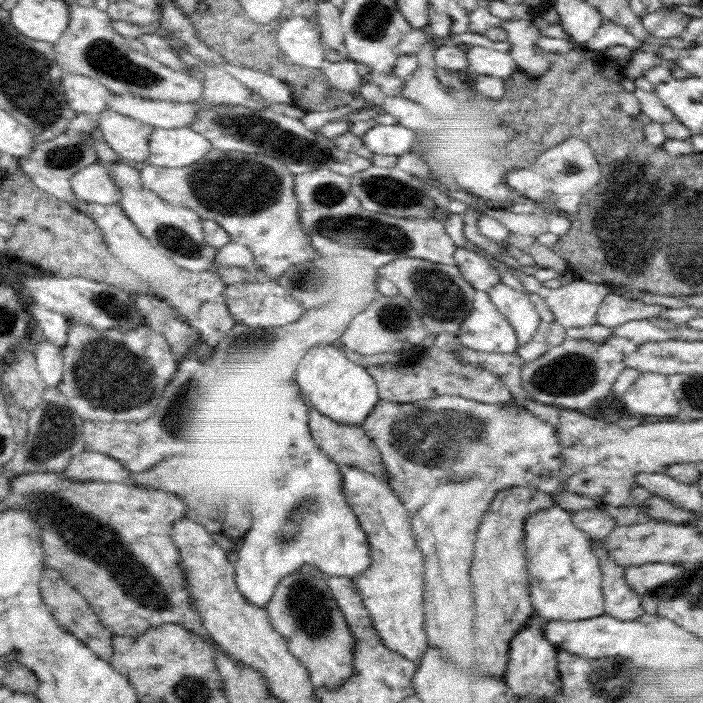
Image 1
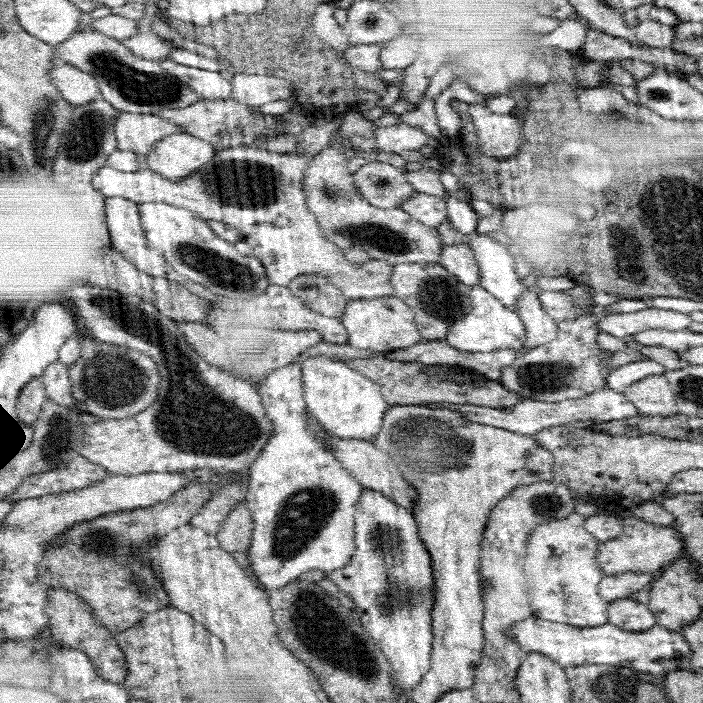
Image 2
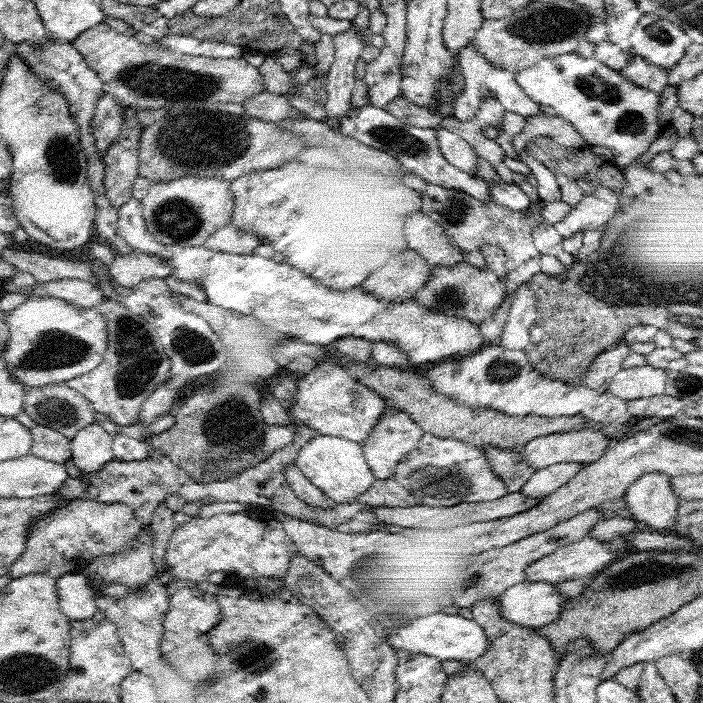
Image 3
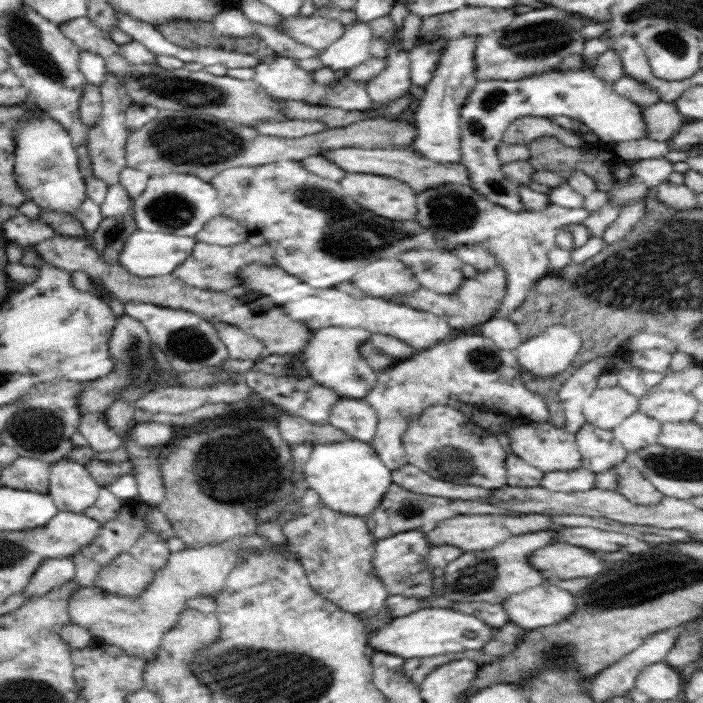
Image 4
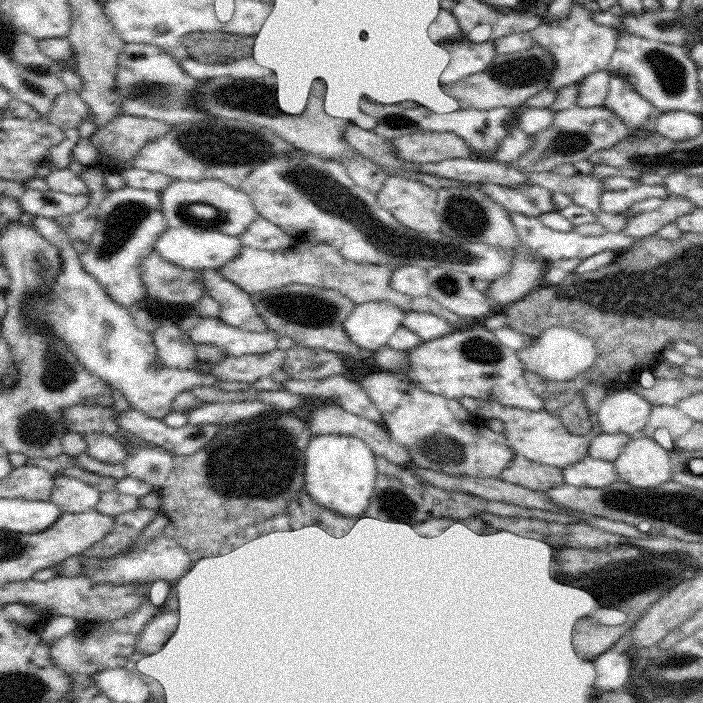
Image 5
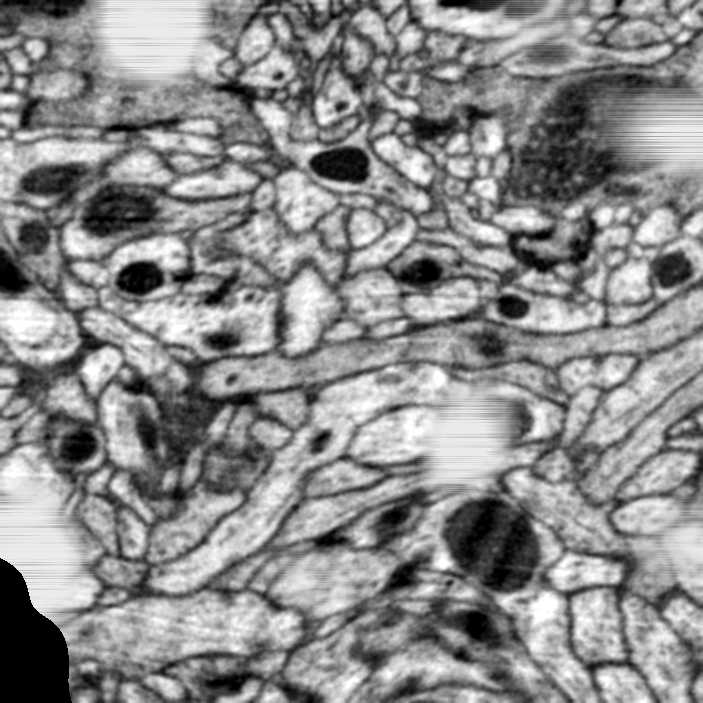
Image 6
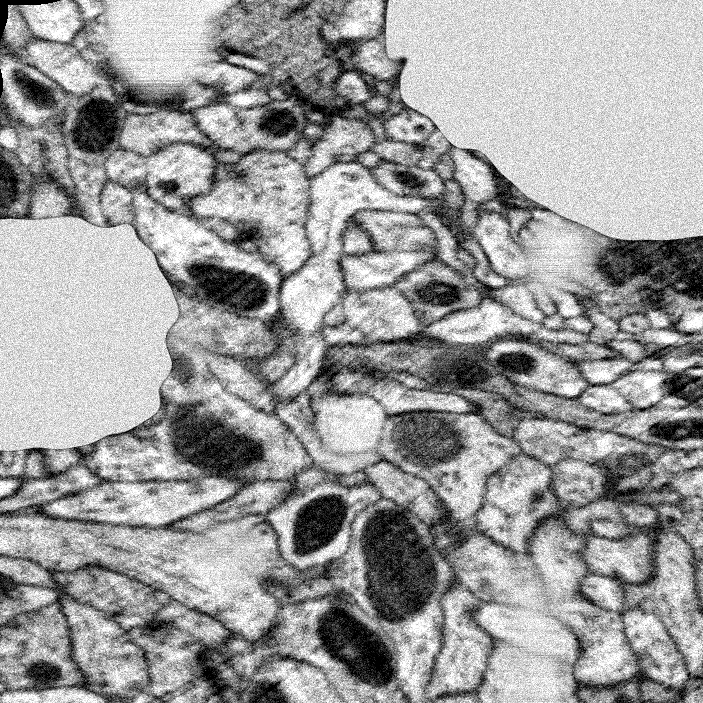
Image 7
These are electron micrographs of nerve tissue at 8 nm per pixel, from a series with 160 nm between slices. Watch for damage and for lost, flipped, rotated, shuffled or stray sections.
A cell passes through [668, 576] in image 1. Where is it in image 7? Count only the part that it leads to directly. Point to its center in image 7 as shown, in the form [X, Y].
[605, 592]

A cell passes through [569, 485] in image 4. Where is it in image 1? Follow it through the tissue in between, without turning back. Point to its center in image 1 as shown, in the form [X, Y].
[500, 571]

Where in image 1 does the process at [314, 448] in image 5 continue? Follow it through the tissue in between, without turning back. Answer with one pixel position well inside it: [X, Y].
[346, 393]

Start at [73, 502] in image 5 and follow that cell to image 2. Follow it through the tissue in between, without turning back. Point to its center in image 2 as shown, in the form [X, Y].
[58, 385]

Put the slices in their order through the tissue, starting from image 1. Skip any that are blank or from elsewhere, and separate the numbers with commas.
1, 2, 7, 6, 3, 4, 5

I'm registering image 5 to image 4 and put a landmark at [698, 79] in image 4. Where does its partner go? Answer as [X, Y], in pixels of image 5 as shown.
[690, 95]

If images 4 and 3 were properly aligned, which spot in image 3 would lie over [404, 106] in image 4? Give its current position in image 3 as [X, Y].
[401, 93]

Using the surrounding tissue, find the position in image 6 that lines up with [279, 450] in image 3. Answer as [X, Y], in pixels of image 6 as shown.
[321, 472]

